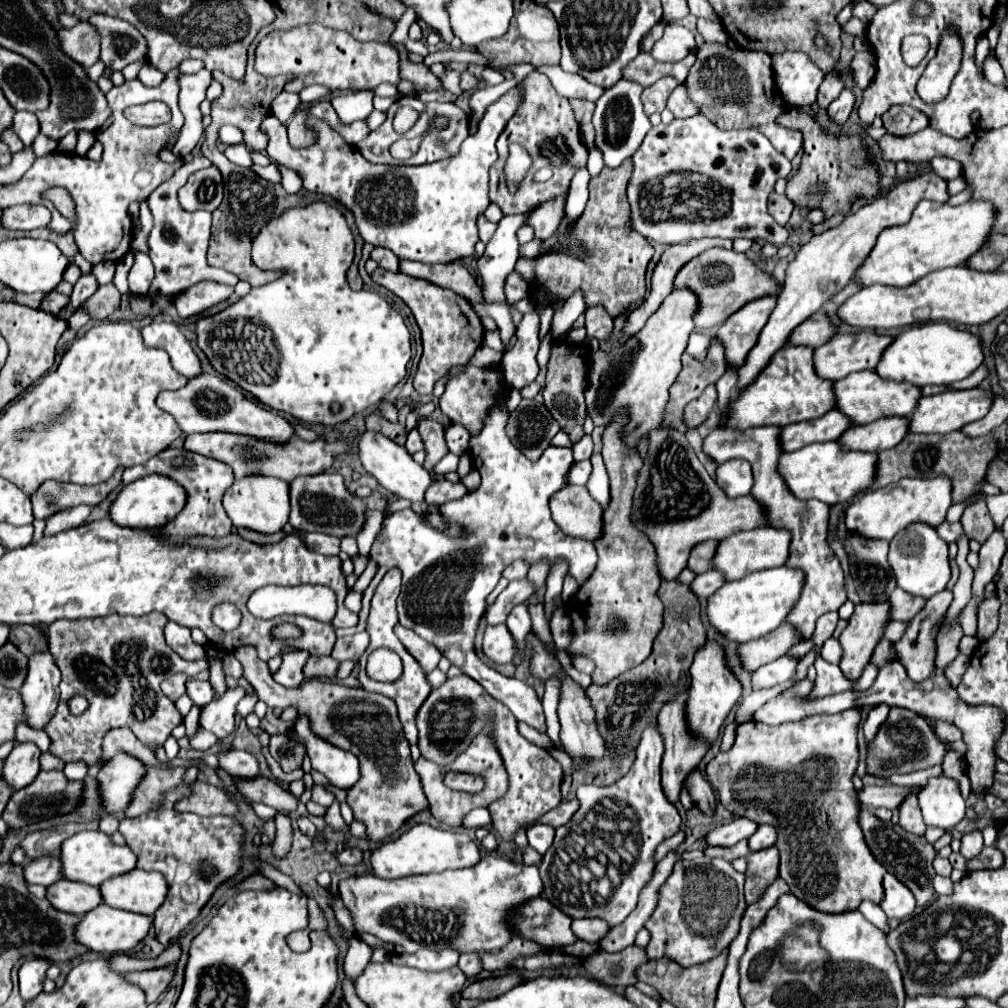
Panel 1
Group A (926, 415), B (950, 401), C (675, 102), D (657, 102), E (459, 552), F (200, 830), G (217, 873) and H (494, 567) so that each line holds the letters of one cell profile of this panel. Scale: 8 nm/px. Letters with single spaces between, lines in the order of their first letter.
A B
C
D
E H
F G

